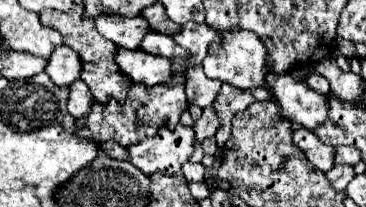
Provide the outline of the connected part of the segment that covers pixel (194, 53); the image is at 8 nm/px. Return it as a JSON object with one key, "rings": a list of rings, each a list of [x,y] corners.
{"rings":[[[187,22],[183,26],[183,30],[173,36],[173,40],[189,52],[189,58],[187,60],[175,60],[173,62],[175,64],[175,70],[179,68],[179,72],[187,72],[187,68],[199,66],[203,62],[203,58],[207,56],[209,44],[213,42],[220,43],[223,40],[223,36],[219,32],[215,32],[207,24]]]}

